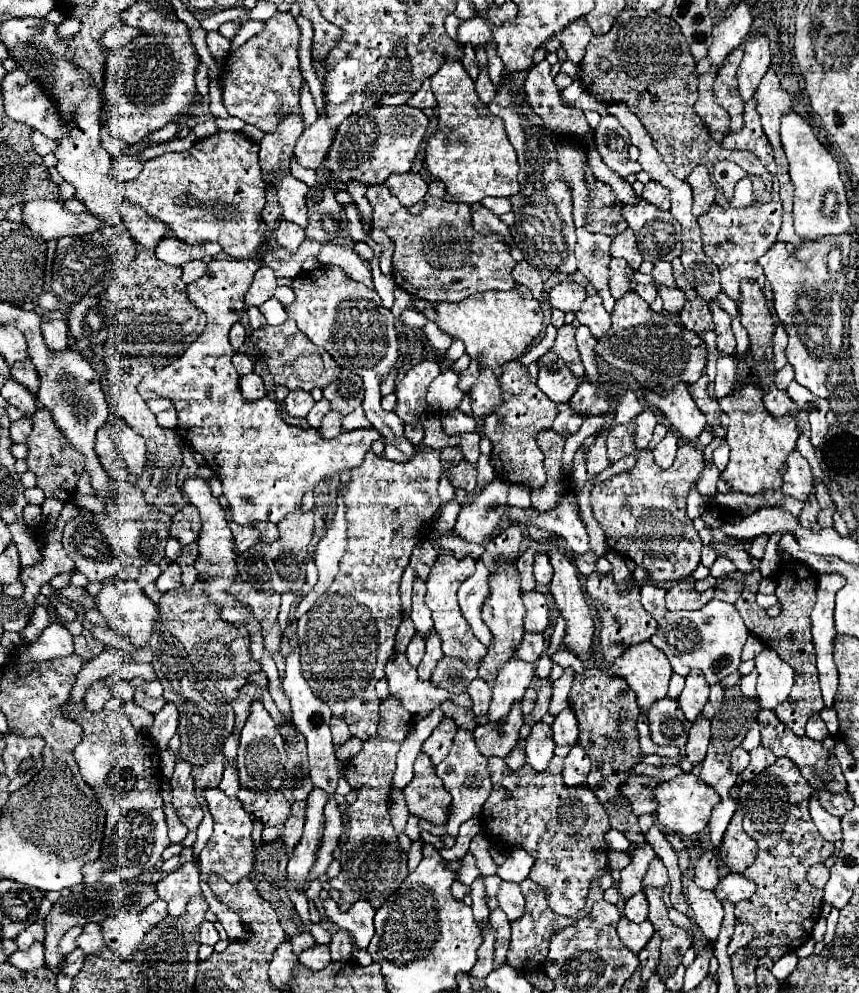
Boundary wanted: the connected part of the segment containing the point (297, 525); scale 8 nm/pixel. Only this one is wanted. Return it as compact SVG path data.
M297 509L283 517L277 523L279 537L273 543L259 543L237 555L237 569L243 581L253 581L255 589L273 589L275 593L287 593L293 589L303 589L305 585L305 561L307 561L307 545L311 541L313 519L311 513Z

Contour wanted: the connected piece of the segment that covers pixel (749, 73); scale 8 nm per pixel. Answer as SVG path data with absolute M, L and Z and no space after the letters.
M755 35L745 41L745 55L737 69L739 93L743 101L753 97L767 69L769 69L769 39L765 35Z

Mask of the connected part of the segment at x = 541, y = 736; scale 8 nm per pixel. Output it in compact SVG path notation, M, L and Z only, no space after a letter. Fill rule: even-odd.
M535 723L535 727L531 729L531 735L527 737L527 763L535 769L535 771L543 771L547 767L547 763L553 757L553 737L551 737L551 727L545 723Z

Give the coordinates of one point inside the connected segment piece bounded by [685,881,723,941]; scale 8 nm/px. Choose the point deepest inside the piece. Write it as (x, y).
(707, 910)

